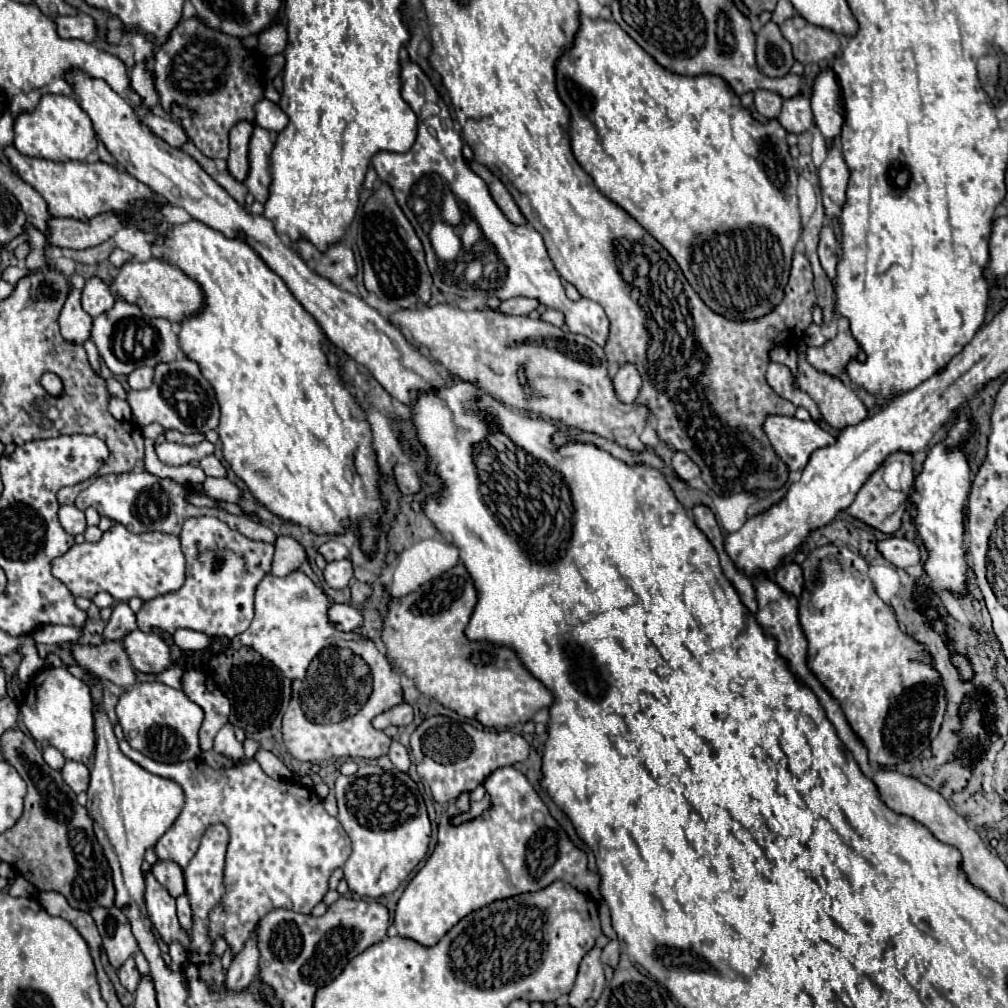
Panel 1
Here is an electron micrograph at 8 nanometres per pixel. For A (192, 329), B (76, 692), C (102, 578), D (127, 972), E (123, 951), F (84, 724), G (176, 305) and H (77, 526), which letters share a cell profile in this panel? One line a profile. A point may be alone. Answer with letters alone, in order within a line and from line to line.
A
B F
C
D
E
G
H

